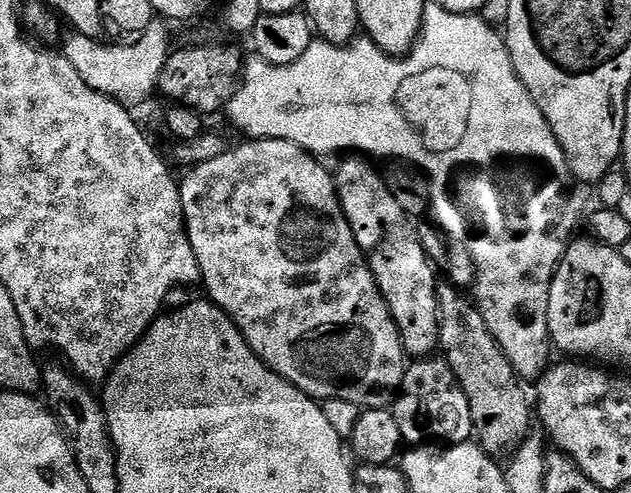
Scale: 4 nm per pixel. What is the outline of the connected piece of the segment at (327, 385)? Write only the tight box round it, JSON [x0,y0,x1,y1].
[181,139,408,409]

